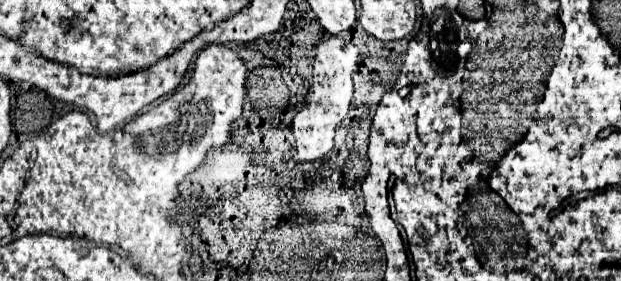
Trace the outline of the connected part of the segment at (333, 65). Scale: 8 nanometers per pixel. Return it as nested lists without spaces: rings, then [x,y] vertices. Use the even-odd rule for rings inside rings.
[[[338,37],[326,39],[318,45],[314,57],[314,83],[312,83],[312,99],[298,111],[292,123],[292,131],[296,135],[296,155],[288,161],[288,169],[294,169],[298,163],[316,161],[324,157],[334,147],[334,131],[340,121],[346,117],[350,109],[350,101],[354,95],[352,71],[358,65],[358,49],[352,43],[344,43]]]

